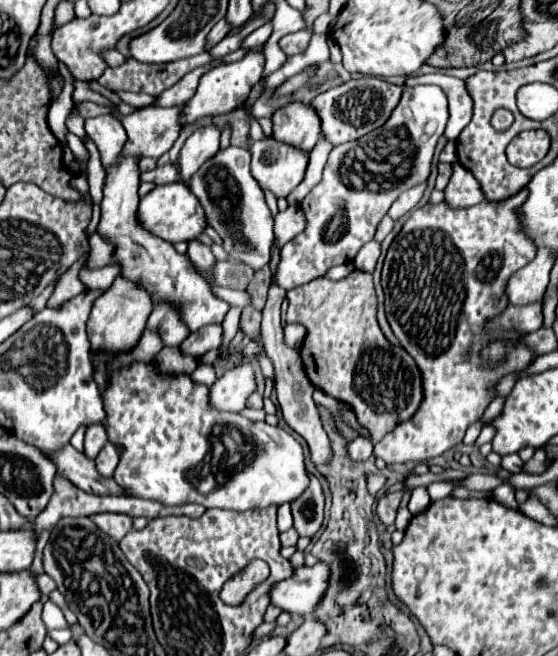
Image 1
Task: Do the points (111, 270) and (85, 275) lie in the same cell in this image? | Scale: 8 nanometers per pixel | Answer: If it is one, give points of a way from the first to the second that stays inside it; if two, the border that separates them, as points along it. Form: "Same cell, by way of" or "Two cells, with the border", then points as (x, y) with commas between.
Same cell, by way of (99, 277)

